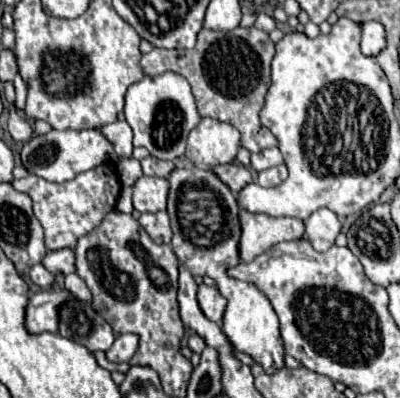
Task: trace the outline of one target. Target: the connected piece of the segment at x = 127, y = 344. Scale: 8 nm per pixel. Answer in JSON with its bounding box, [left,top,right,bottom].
[107,334,139,362]

